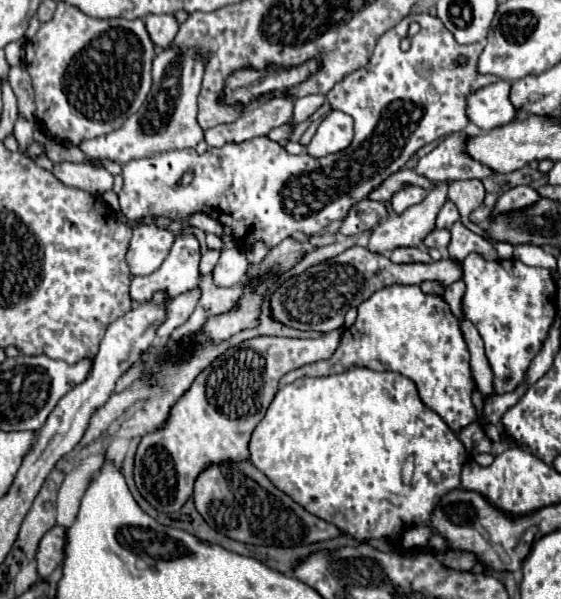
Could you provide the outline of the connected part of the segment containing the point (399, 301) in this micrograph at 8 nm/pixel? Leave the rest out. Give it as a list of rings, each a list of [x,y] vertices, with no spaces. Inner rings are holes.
[[[396,284],[374,292],[366,302],[362,302],[362,306],[358,306],[356,322],[350,328],[344,328],[340,346],[328,360],[296,368],[280,382],[290,384],[302,376],[340,374],[352,366],[364,366],[378,372],[398,372],[410,378],[416,384],[422,402],[440,414],[454,434],[478,418],[470,396],[474,384],[470,374],[470,354],[460,332],[460,322],[450,312],[444,298],[424,294],[420,286]],[[462,404],[464,414],[452,412],[462,410]],[[456,418],[462,418],[462,426],[454,424]]]

